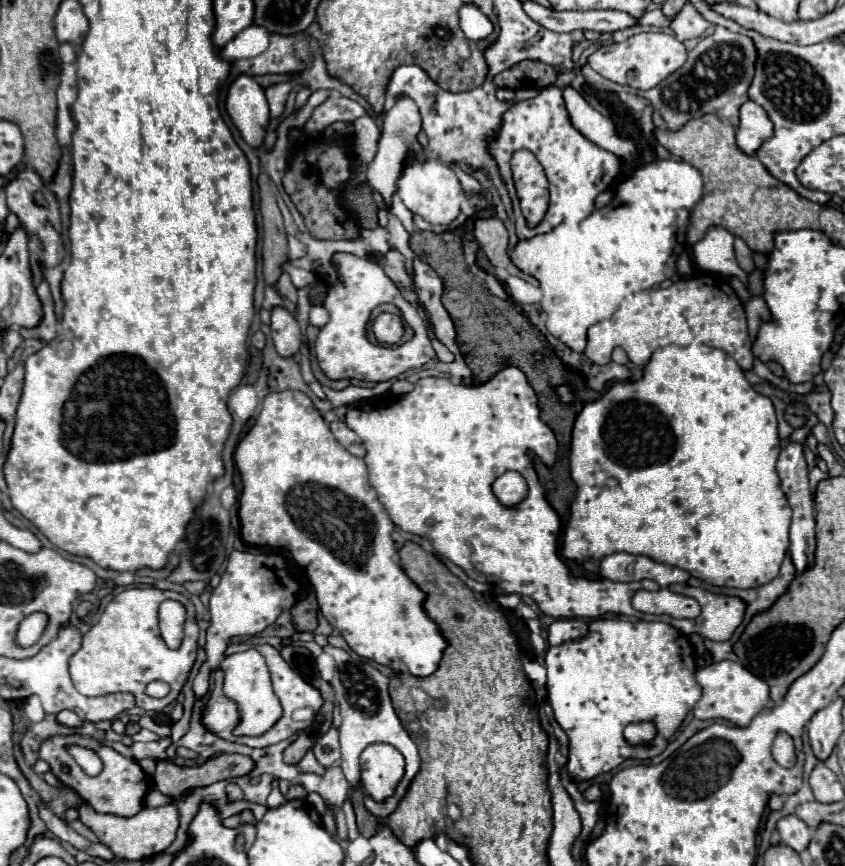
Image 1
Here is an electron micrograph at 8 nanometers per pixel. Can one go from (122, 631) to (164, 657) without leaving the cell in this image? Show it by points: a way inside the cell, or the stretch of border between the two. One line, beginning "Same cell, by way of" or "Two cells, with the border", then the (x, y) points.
Same cell, by way of (147, 643)

